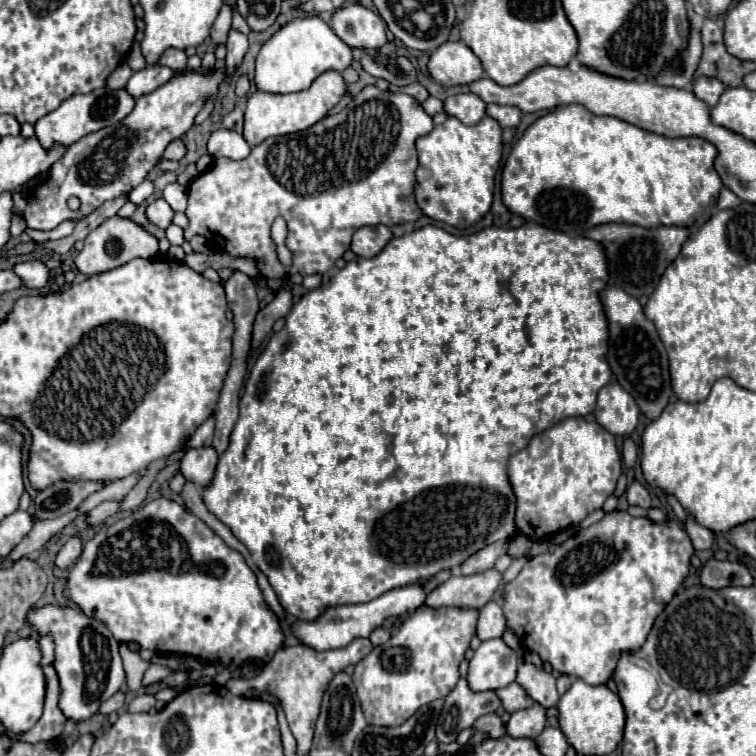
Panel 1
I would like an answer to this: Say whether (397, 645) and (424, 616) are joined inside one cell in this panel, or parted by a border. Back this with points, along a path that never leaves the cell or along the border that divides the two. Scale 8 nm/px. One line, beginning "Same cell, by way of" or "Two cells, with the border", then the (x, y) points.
Same cell, by way of (408, 630)

